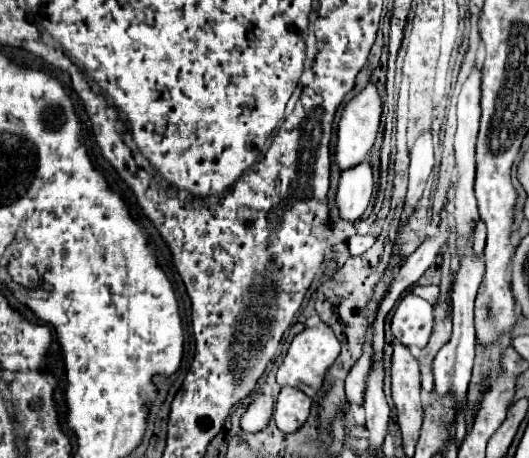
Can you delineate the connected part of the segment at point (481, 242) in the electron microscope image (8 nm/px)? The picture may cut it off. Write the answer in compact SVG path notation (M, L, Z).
M479 221L476 225L473 249L476 257L480 257L483 254L486 245L487 230L483 221Z

